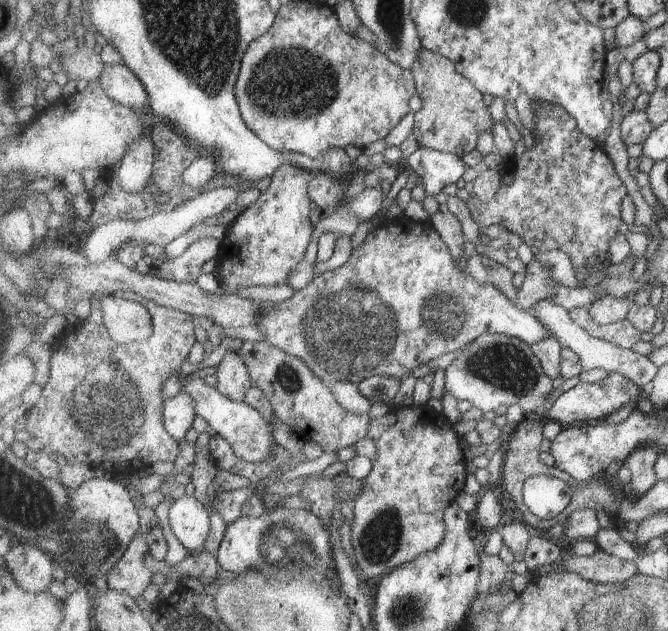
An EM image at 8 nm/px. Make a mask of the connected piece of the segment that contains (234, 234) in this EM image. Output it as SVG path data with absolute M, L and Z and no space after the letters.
M283 165L270 178L271 182L260 199L248 209L240 211L235 222L228 226L227 234L221 240L221 270L218 278L220 286L232 292L240 286L281 286L286 284L289 273L305 258L305 253L312 239L315 226L311 222L313 204L309 196L310 180L312 175L305 169L293 165Z

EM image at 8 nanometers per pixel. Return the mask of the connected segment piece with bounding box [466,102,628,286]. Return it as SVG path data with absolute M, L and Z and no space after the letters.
M531 103L536 125L534 128L534 144L516 158L513 172L514 181L503 185L500 192L489 202L483 202L471 195L466 204L474 222L479 218L479 226L489 228L498 224L504 229L515 232L533 251L536 256L545 252L546 248L564 251L572 258L577 270L580 286L591 285L601 278L601 269L587 265L587 259L593 255L609 255L609 246L615 234L619 232L619 224L623 224L622 202L628 195L628 188L615 170L613 161L599 141L587 136L578 127L578 121L567 112L566 108L551 103Z

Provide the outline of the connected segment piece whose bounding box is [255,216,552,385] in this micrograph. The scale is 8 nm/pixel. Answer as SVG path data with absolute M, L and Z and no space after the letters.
M407 216L393 222L384 219L358 247L353 249L346 263L337 267L334 271L325 271L315 277L305 288L294 291L293 296L286 301L263 302L262 311L256 318L255 326L264 334L265 341L271 343L274 347L287 351L287 354L304 360L309 365L309 368L324 382L349 381L358 385L365 379L377 374L403 381L415 368L419 368L423 364L427 365L445 353L461 352L481 335L495 333L507 335L524 340L531 346L539 342L543 337L552 336L550 330L531 311L514 305L511 299L500 288L497 288L493 282L488 282L487 284L479 283L467 271L461 270L453 254L451 254L448 244L430 221L419 223Z

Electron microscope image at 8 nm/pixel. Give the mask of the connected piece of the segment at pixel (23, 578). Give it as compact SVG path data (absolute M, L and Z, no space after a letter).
M14 541L1 563L9 568L15 580L27 591L36 594L45 592L53 582L55 562L49 560L46 551L36 543Z

